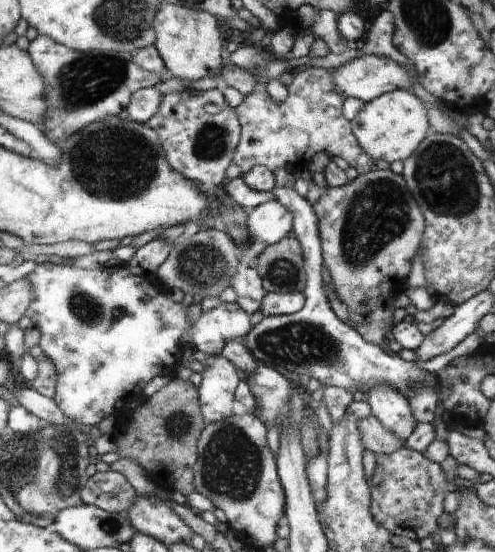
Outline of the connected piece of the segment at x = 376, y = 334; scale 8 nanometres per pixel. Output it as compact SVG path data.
M378 168L359 174L347 186L326 187L313 209L319 219L324 267L332 278L335 292L348 306L352 321L357 324L356 332L367 342L380 346L386 333L394 329L394 299L406 289L414 255L426 231L424 215L403 176L394 174L390 169L380 171Z

